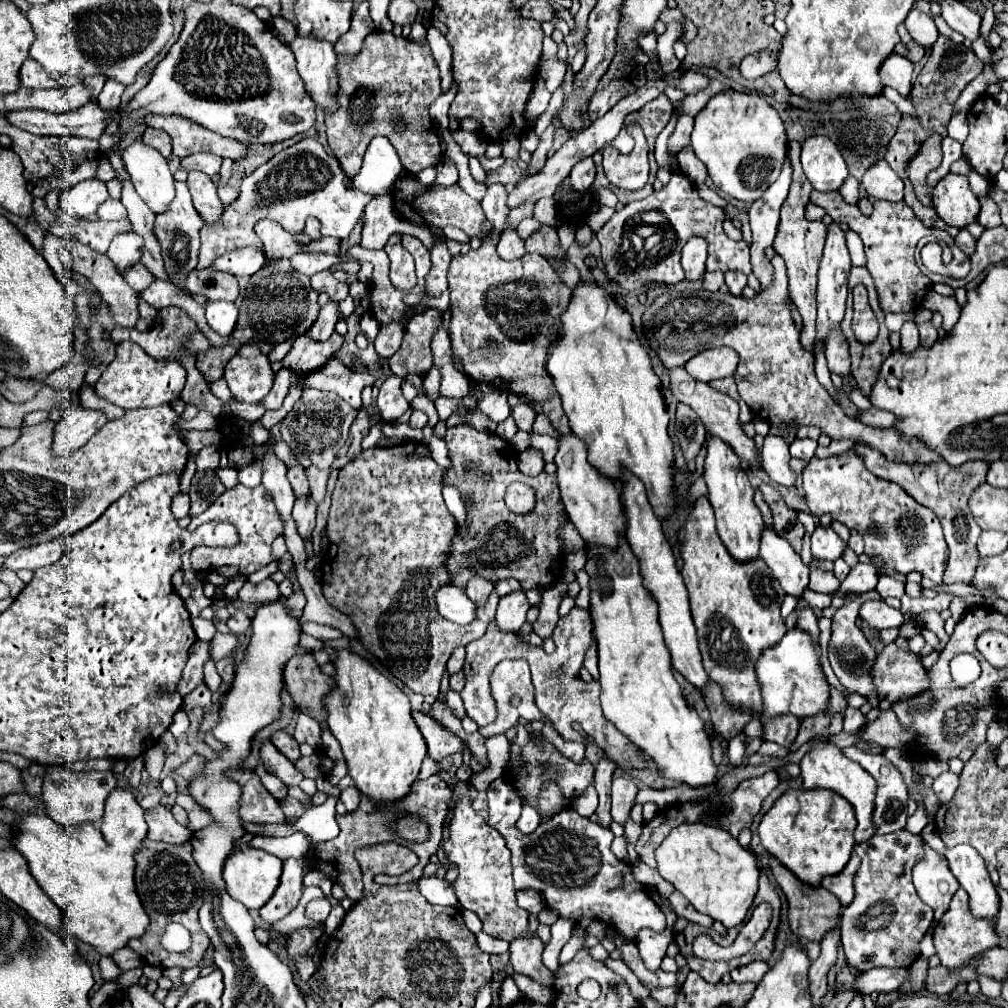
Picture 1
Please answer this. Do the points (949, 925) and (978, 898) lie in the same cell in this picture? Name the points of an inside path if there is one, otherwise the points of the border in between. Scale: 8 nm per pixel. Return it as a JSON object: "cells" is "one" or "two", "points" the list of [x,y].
{"cells":"two","points":[[960,888],[963,888],[967,892],[969,911],[971,912],[971,915],[973,917],[976,917],[977,919],[986,919],[995,923]]}

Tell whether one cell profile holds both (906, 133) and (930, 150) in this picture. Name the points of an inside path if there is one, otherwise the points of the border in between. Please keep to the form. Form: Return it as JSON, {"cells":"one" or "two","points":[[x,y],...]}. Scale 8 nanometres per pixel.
{"cells":"two","points":[[923,204],[917,199],[913,186],[908,180],[906,174],[907,163],[915,156],[921,143],[927,137],[938,133],[942,135],[942,138]]}

